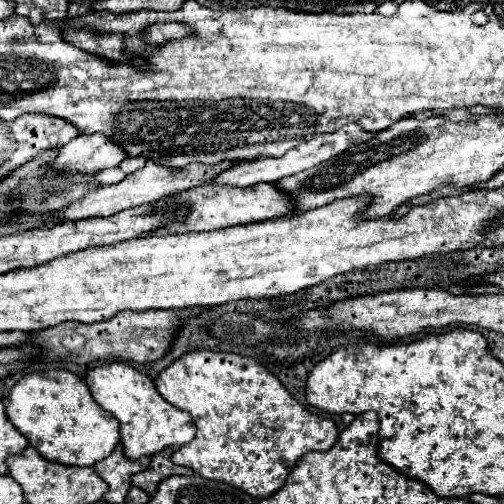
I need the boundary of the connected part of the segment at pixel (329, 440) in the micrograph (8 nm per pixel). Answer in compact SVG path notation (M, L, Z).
M186 353L182 359L172 363L156 377L156 389L168 403L188 411L196 425L196 437L190 443L182 445L178 451L174 451L172 461L176 465L198 471L206 479L236 485L248 491L252 497L268 497L276 493L302 455L306 455L308 451L328 451L338 439L338 429L332 419L310 413L286 391L276 375L264 369L258 361L238 353Z

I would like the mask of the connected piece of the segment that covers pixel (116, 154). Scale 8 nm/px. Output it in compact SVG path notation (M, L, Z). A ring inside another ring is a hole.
M104 133L78 135L68 145L58 149L58 157L52 169L72 171L72 173L92 173L108 167L118 167L128 153Z

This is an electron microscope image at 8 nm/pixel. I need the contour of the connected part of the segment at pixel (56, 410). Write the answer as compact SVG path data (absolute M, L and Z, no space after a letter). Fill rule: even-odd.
M66 369L24 375L10 391L6 413L10 423L20 429L42 457L62 465L92 467L100 459L106 459L120 443L116 417L104 413L104 409L92 399L88 385Z

